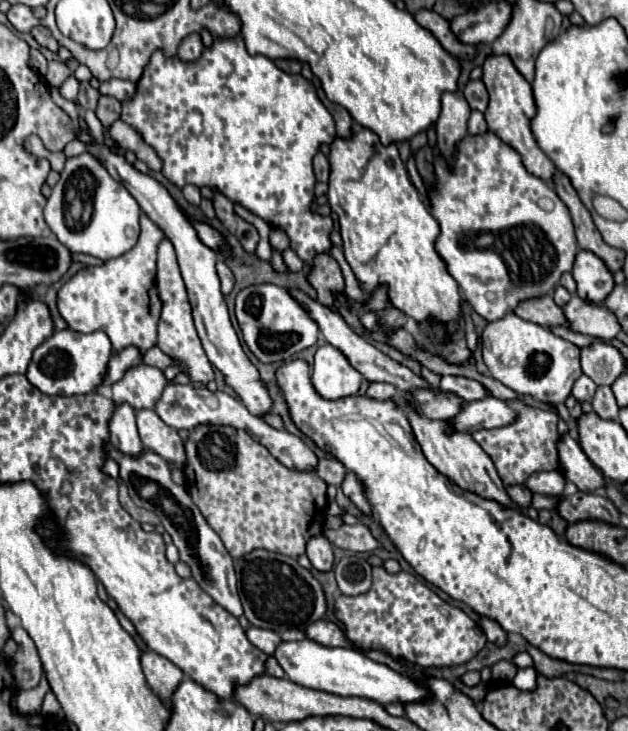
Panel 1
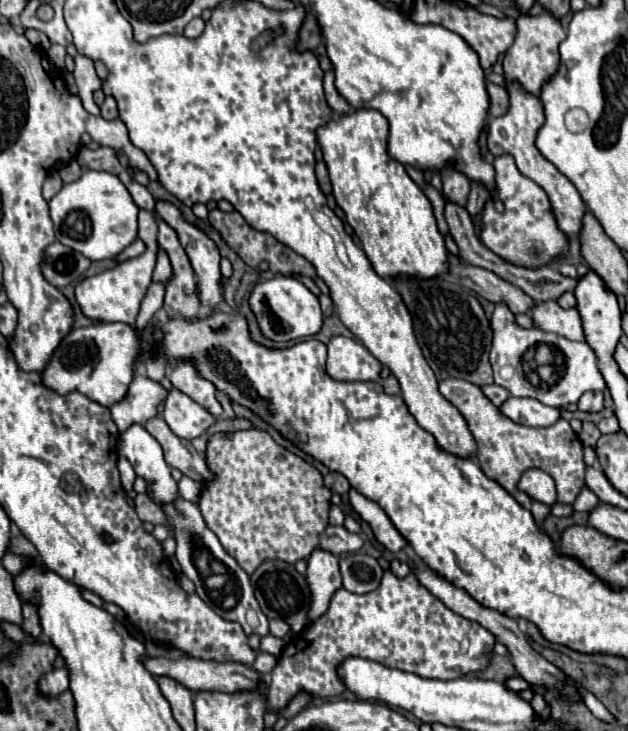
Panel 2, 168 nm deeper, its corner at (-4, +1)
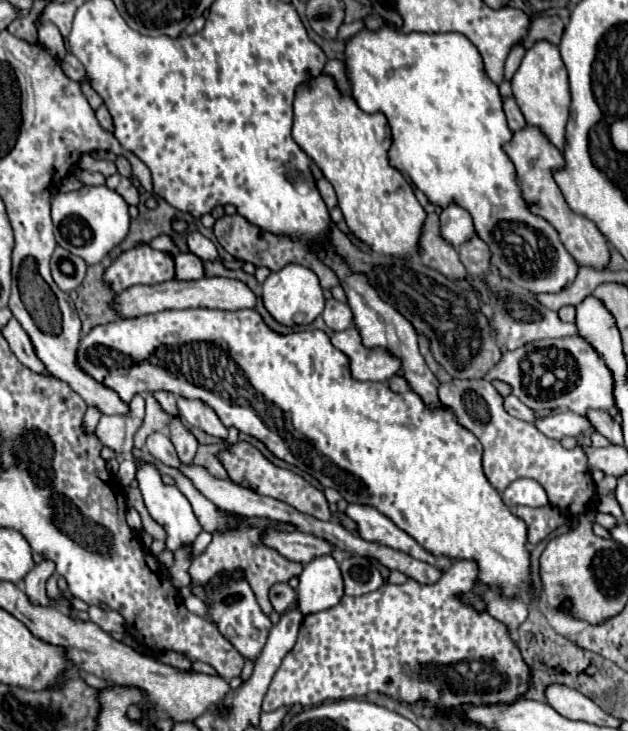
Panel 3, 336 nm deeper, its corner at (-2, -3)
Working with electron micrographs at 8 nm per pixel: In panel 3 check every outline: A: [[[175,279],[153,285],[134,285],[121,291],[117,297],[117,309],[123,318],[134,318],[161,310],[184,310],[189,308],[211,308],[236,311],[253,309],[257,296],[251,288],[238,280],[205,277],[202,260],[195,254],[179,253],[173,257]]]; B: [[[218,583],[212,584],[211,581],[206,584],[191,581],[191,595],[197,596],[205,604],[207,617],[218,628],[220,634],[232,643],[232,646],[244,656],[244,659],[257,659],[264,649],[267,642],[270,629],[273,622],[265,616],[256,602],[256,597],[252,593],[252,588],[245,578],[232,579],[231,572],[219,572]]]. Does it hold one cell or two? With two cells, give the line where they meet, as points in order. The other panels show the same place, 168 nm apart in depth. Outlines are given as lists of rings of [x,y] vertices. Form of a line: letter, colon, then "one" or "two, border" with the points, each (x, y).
A: two, border (204, 277), (188, 280), (175, 279)
B: one

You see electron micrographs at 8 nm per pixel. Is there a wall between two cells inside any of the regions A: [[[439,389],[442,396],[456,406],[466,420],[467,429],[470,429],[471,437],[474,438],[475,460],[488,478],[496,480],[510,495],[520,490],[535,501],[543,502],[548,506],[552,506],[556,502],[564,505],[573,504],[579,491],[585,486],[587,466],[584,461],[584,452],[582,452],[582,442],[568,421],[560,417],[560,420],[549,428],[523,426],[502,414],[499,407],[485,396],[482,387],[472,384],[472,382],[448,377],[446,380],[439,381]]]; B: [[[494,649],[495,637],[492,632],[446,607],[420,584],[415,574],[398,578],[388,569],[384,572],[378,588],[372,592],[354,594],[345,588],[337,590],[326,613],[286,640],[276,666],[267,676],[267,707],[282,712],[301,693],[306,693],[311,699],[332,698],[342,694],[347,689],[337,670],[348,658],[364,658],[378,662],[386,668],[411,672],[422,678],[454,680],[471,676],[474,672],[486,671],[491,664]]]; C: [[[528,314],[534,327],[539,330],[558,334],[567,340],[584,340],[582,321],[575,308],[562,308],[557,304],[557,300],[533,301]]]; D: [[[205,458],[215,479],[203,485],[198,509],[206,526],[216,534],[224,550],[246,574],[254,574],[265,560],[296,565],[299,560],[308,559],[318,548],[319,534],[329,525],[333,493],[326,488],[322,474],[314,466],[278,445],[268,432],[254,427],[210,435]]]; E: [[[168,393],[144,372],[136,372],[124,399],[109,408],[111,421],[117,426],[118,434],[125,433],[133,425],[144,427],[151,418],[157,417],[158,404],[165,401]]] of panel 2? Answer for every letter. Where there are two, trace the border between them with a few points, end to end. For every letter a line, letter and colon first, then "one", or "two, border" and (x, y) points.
A: two, border (517, 489), (517, 480), (527, 469), (543, 469), (554, 482), (556, 501)
B: one
C: one
D: one
E: one

